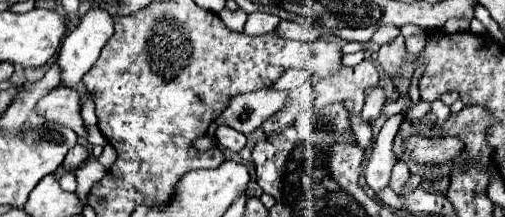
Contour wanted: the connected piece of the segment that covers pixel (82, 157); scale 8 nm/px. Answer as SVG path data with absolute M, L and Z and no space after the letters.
M75 145L73 149L68 151L62 166L68 171L75 171L77 167L81 167L87 161L87 155L89 155L87 147Z

